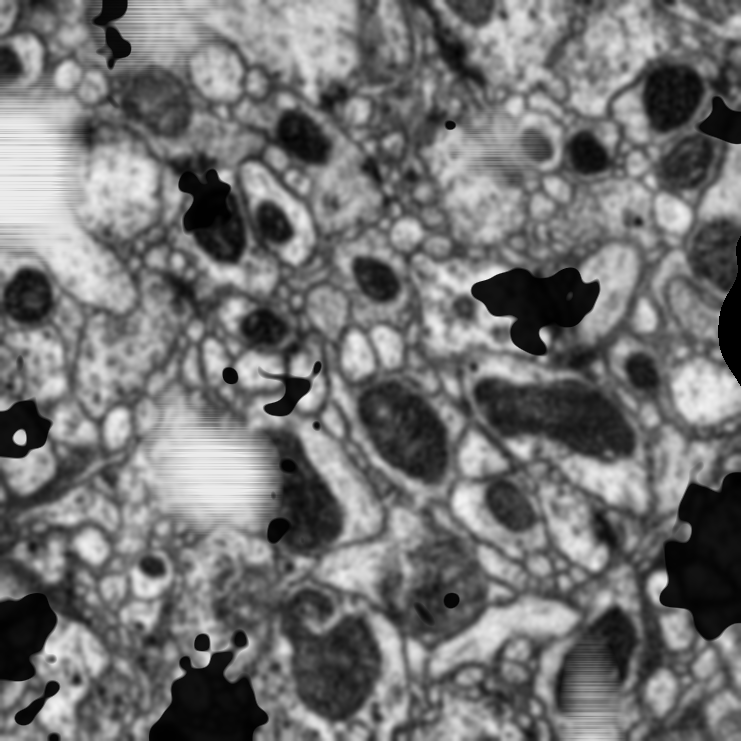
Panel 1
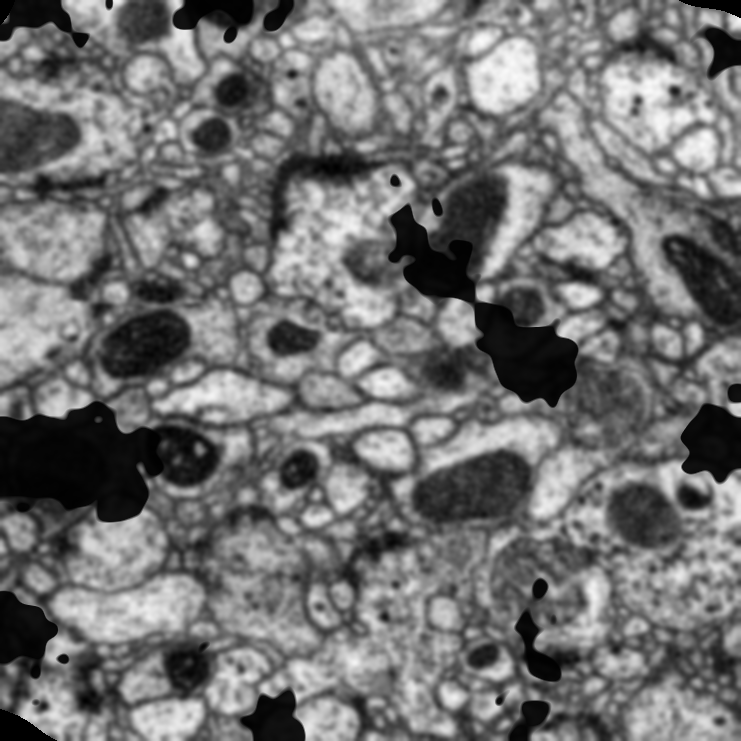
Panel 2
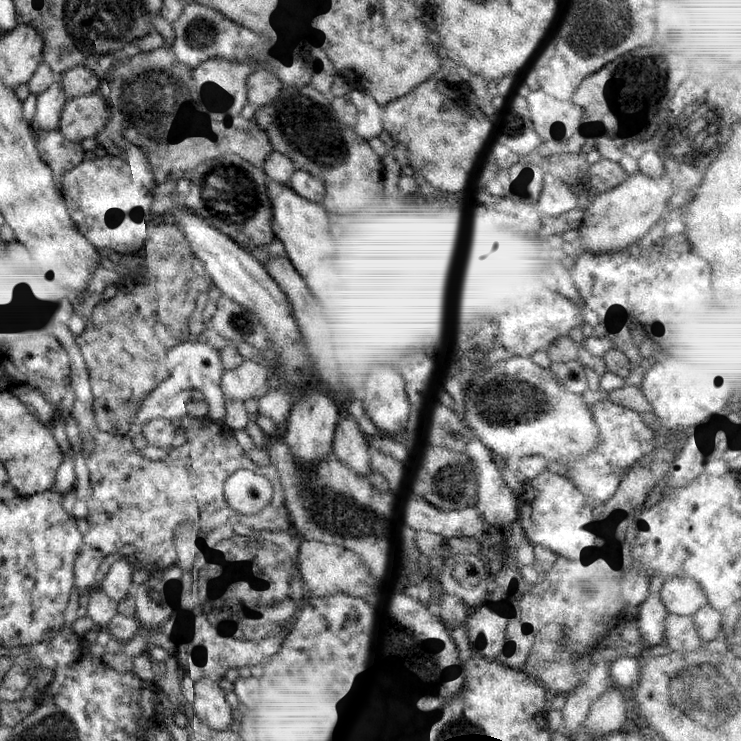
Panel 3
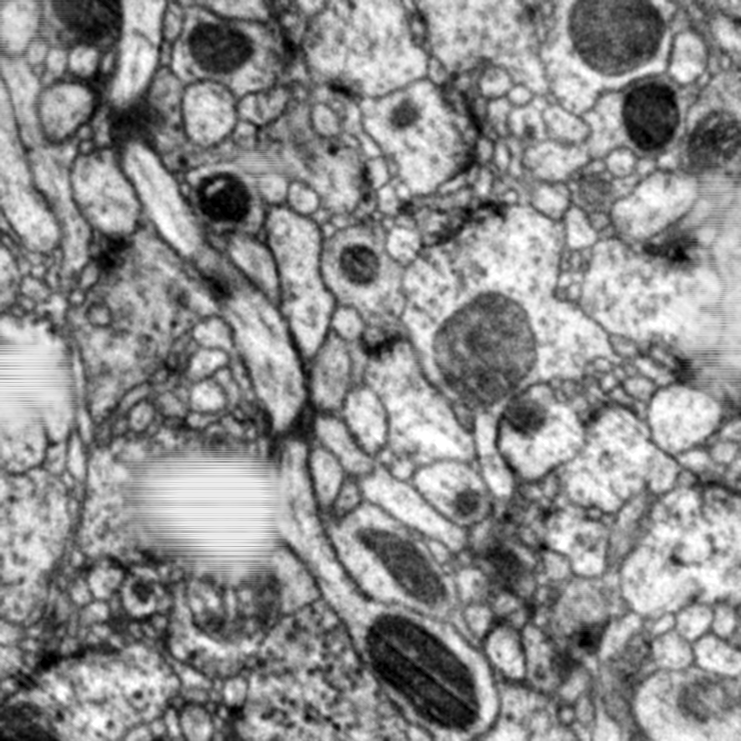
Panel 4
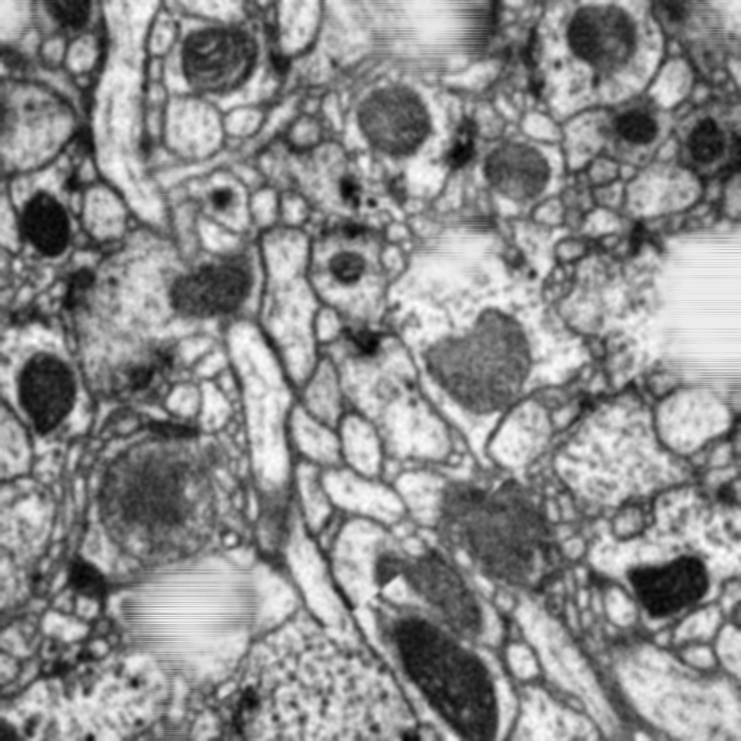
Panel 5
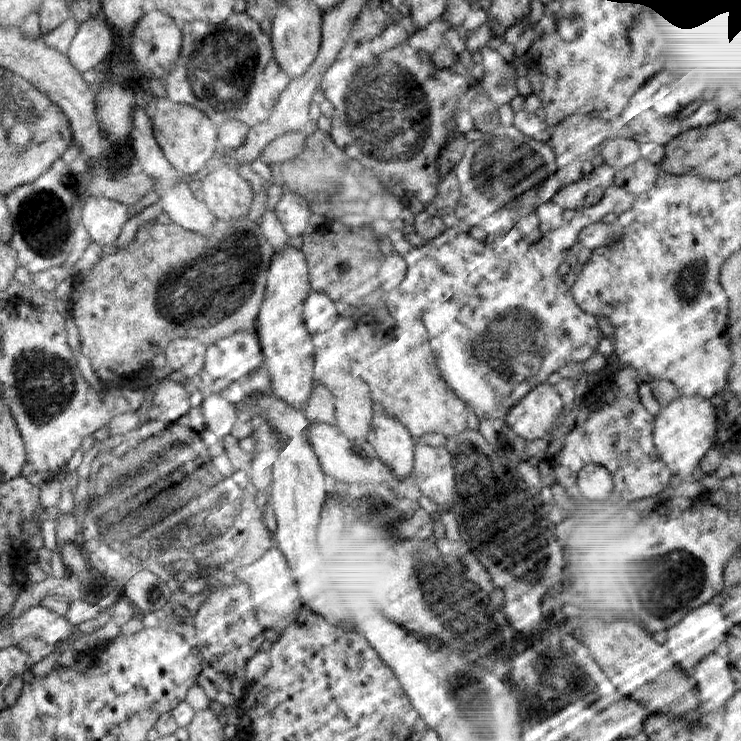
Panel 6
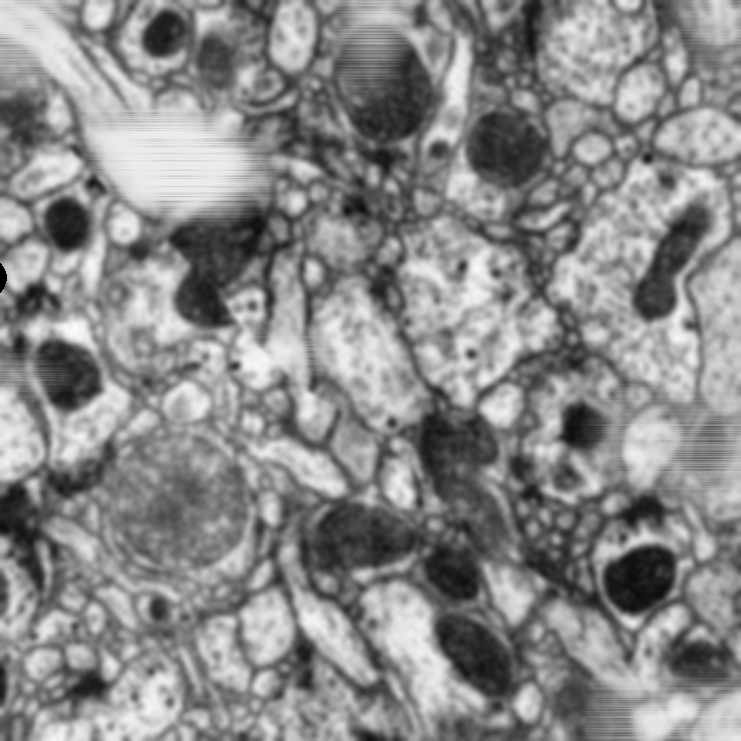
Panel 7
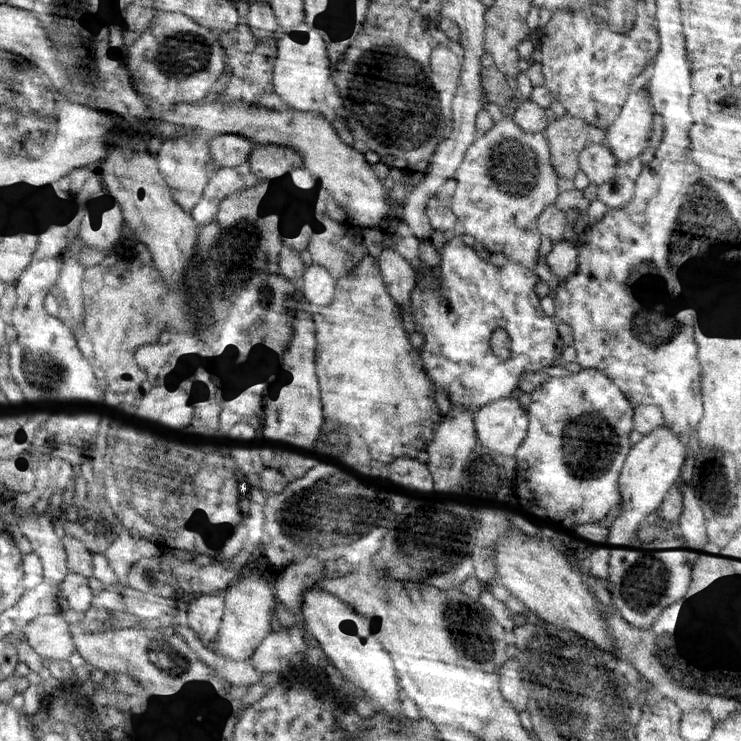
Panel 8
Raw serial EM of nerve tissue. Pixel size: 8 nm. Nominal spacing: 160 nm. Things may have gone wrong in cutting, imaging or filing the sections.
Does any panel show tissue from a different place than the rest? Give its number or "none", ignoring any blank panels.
none

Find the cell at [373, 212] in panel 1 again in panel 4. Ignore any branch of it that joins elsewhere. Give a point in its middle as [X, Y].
[293, 148]

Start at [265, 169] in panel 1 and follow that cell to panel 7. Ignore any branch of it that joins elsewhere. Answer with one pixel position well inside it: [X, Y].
[286, 359]

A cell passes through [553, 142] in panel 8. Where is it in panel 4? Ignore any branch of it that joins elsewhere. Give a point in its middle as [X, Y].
[649, 118]

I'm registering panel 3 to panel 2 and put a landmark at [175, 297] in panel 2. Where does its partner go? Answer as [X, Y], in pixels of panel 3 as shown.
[381, 168]

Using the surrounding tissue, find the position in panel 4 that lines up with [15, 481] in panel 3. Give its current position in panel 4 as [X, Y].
[4, 466]

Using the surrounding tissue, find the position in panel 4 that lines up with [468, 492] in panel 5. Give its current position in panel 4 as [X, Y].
[478, 483]

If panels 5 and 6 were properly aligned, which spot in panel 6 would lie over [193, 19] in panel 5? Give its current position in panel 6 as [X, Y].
[191, 20]

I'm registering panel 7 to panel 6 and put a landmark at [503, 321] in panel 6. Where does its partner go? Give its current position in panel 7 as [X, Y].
[478, 319]

